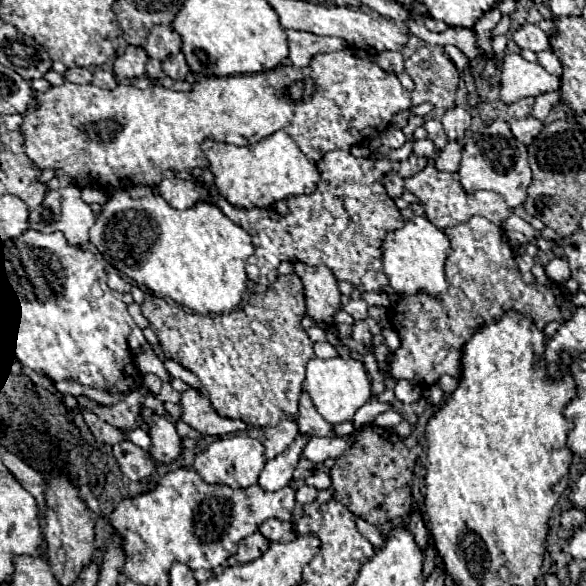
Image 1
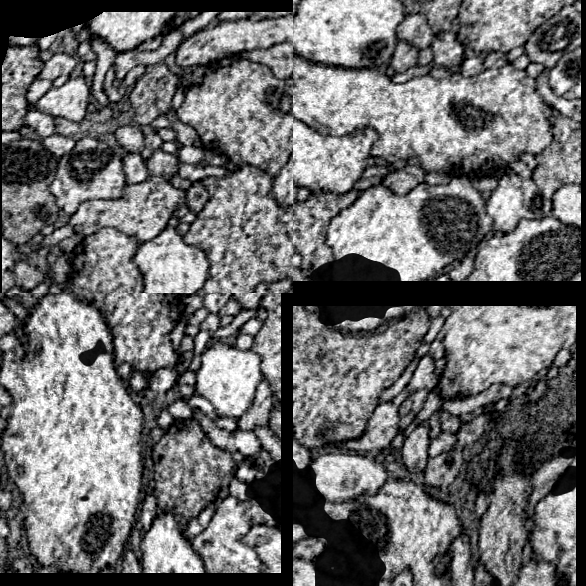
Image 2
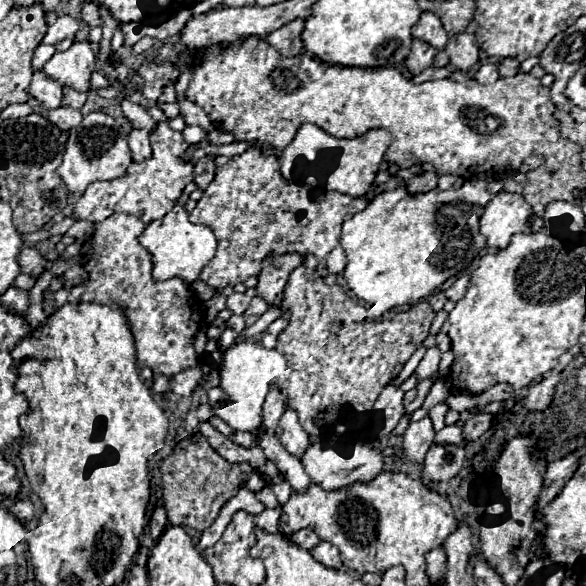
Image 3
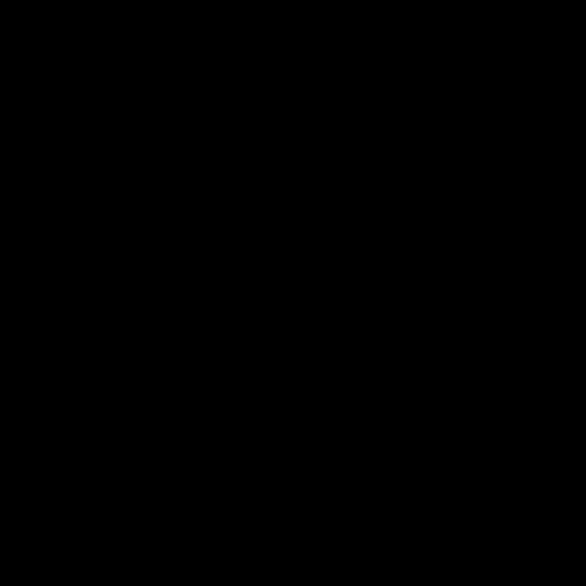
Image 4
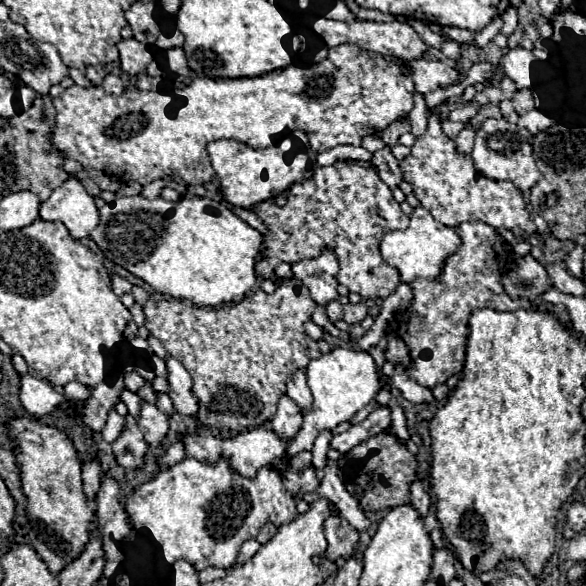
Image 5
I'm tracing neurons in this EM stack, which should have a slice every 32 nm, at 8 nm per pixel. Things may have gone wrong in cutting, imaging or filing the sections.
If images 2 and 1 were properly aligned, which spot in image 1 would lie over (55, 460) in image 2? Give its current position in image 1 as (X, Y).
(518, 476)

